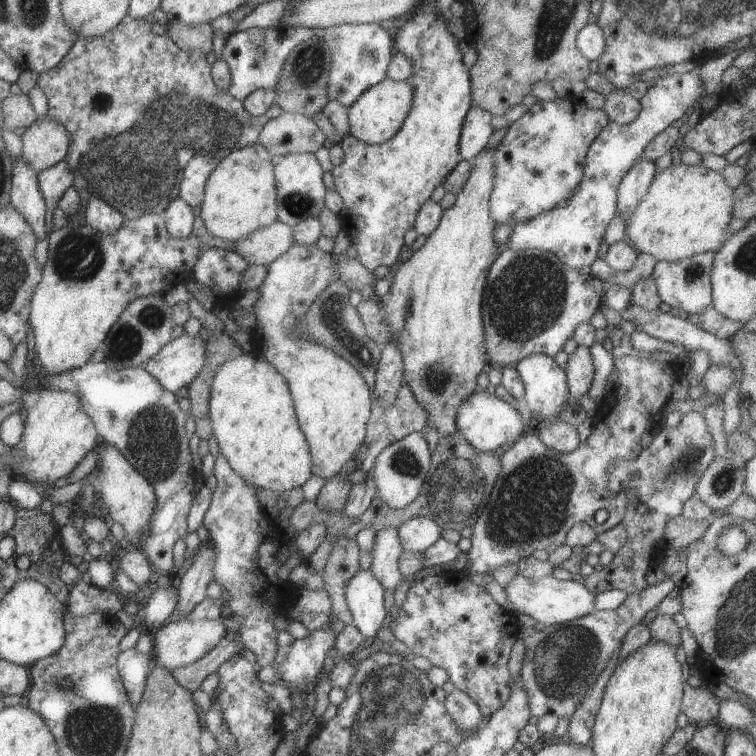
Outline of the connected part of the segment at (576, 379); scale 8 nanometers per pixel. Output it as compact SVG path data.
M578 345L576 350L569 354L564 369L570 394L579 399L588 394L595 371L590 349Z

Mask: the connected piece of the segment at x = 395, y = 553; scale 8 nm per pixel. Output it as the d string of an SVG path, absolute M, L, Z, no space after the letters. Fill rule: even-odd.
M386 527L375 532L375 545L371 550L371 573L385 589L396 590L404 580L399 569L399 558L403 551L399 529Z

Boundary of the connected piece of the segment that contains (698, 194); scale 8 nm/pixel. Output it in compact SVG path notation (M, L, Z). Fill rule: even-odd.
M704 163L672 164L654 177L648 194L625 226L626 239L638 252L648 253L657 261L674 262L703 252L715 253L733 233L728 230L733 204L733 188L722 173L707 168Z

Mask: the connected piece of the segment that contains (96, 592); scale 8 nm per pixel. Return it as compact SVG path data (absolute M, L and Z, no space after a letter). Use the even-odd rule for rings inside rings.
M80 578L70 588L66 606L75 615L90 613L115 615L118 610L122 610L126 605L114 592L94 584L88 585Z

